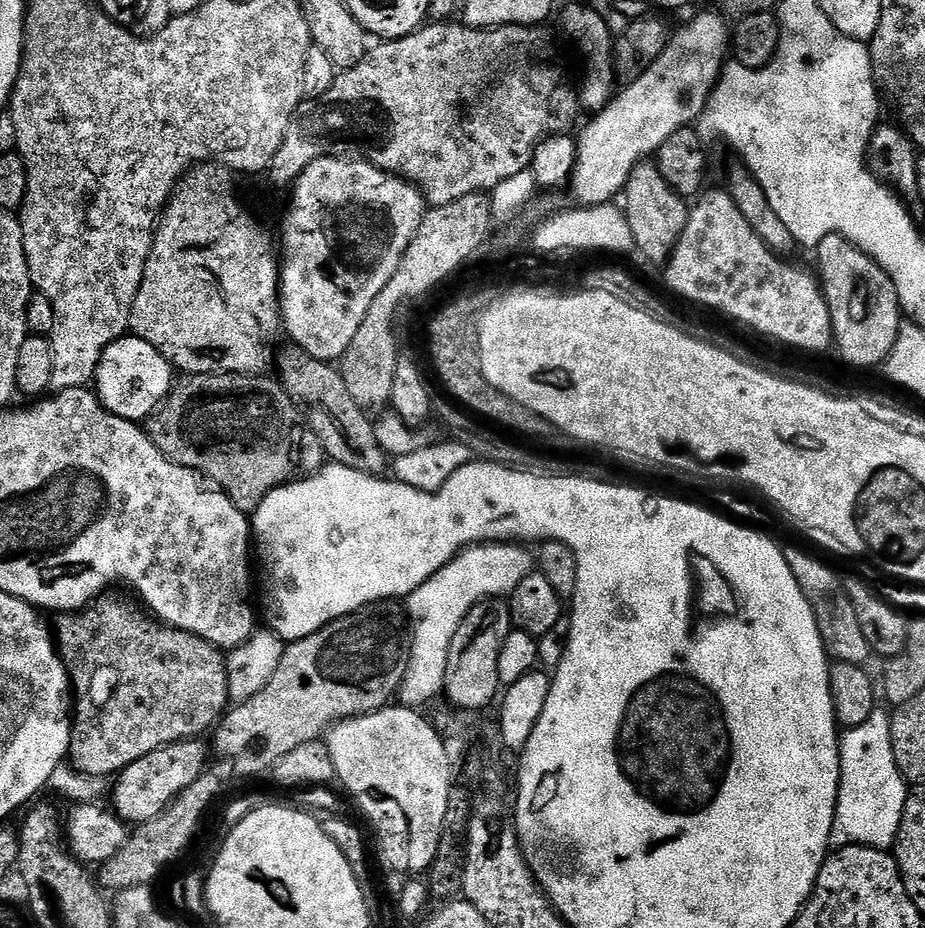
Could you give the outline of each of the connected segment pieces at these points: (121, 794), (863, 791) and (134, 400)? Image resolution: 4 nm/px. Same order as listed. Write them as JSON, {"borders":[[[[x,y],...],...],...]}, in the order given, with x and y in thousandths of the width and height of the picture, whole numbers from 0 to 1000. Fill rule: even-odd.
{"borders":[[[[216,795],[191,797],[190,801],[181,802],[171,808],[162,808],[162,813],[149,817],[149,821],[141,821],[141,825],[128,833],[128,839],[124,842],[126,845],[122,849],[120,846],[120,874],[139,890],[157,888],[171,881],[171,877],[179,874],[190,863],[192,856],[201,851],[201,847],[209,845],[223,831],[227,806],[226,803],[224,806],[221,800]]],[[[947,761],[936,778],[908,793],[908,846],[898,903],[904,914],[935,909],[938,914],[960,916],[968,911],[983,846],[971,830],[971,821],[966,821],[963,786],[963,770]]],[[[135,360],[115,373],[102,406],[102,421],[115,443],[144,455],[159,454],[185,425],[187,417],[188,398],[185,390],[171,381],[162,369],[154,369],[154,364],[142,360]]]]}

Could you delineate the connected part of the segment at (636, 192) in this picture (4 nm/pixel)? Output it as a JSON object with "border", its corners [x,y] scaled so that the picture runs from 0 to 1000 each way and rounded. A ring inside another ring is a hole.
{"border":[[[693,175],[685,179],[681,192],[677,196],[672,208],[672,227],[676,239],[680,241],[684,253],[686,270],[698,281],[705,276],[702,286],[714,287],[717,281],[714,276],[725,276],[733,256],[744,238],[745,221],[741,212],[735,211],[716,192],[716,188],[709,182],[708,176]]]}

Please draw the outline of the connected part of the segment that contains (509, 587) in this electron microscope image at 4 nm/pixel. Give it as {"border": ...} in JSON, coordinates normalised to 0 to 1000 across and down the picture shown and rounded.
{"border":[[[558,584],[512,586],[497,594],[478,614],[465,622],[452,636],[439,643],[445,695],[439,726],[432,736],[430,754],[438,763],[453,764],[471,748],[479,747],[486,692],[496,672],[515,650],[524,643],[552,643],[554,638],[577,614],[577,599]]]}

